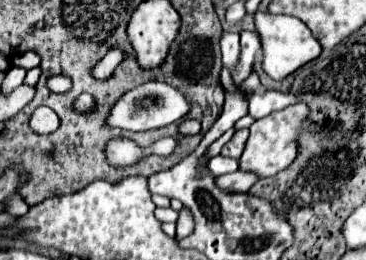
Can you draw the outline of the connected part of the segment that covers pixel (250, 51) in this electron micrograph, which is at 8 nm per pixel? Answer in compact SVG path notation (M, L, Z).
M240 31L240 45L242 45L242 55L240 55L240 65L232 73L232 79L236 85L240 85L252 71L252 63L256 59L256 53L260 51L260 39L256 31Z

